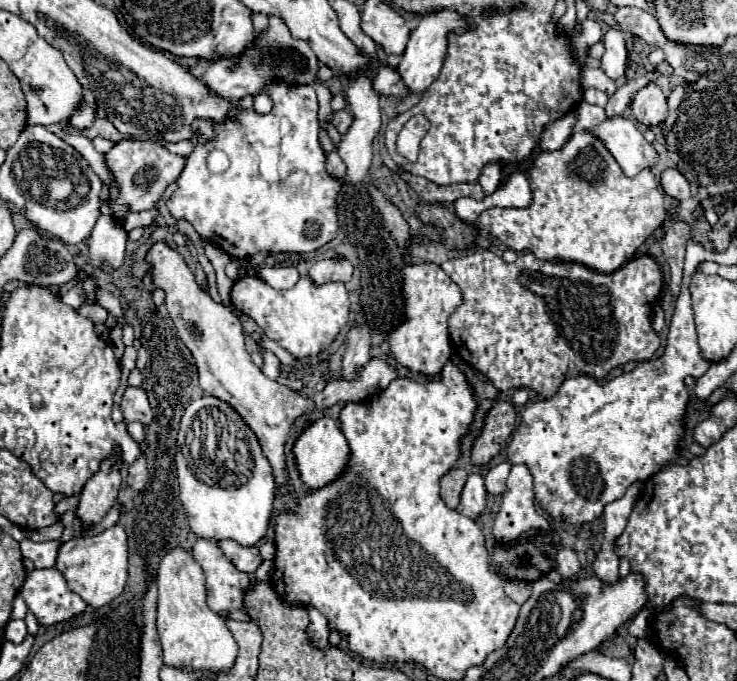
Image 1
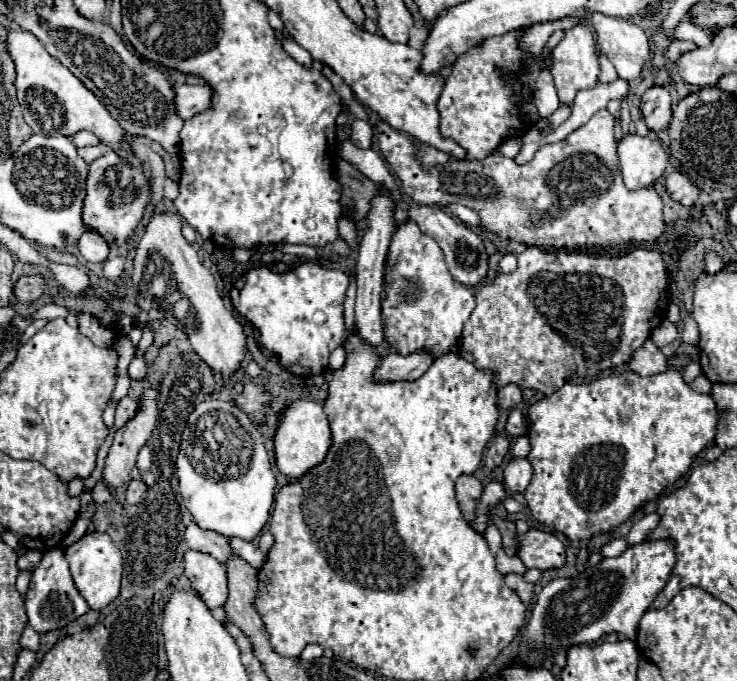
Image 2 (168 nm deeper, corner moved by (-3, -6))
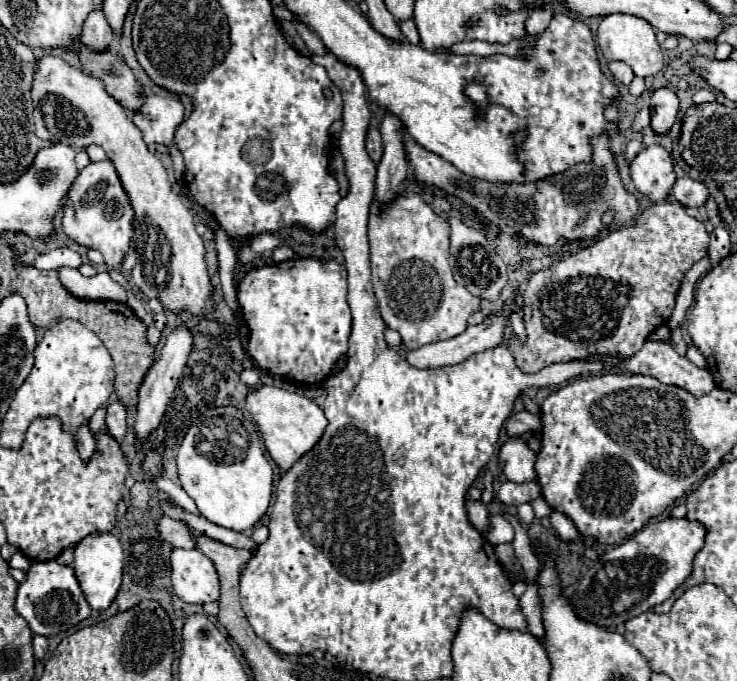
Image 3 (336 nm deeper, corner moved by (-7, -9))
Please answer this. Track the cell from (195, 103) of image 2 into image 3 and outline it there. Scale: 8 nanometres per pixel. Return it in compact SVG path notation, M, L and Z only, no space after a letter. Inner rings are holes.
M148 95L142 113L132 115L132 121L144 133L148 145L166 145L174 161L174 175L180 181L184 175L184 159L174 143L174 131L184 121L184 105L178 95Z

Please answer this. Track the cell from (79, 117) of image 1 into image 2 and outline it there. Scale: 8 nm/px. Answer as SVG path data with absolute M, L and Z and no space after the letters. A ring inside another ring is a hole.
M86 130L74 134L74 136L72 136L72 142L74 142L76 146L98 146L98 144L100 144L100 140L98 140L92 132L86 132Z

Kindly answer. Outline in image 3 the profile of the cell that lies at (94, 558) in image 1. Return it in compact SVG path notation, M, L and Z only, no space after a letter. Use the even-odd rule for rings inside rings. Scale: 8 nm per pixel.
M92 533L76 545L74 561L72 561L76 579L84 591L92 609L108 609L114 601L120 581L122 581L122 567L124 567L124 553L120 541L112 533Z

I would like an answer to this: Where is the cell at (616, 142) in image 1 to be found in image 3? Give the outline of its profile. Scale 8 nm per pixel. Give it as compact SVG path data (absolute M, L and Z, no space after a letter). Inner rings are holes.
M660 145L644 147L630 161L630 177L634 187L650 201L664 201L676 181L670 153Z

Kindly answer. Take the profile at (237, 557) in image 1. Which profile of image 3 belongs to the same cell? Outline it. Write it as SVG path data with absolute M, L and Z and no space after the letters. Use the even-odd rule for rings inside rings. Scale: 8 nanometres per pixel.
M162 517L160 519L160 537L168 543L172 543L174 547L182 547L182 549L194 549L196 547L196 539L190 531L188 525L184 525L182 521L172 521L170 517Z

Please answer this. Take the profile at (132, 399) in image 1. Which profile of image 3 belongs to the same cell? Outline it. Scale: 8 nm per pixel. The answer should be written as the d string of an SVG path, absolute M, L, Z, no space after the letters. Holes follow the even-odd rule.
M114 401L108 405L106 423L108 423L108 433L116 441L122 441L128 429L128 415L126 415L126 407L122 405L122 401Z

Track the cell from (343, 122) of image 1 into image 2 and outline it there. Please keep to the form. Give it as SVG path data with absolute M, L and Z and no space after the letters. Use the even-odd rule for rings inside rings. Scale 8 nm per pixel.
M354 120L350 124L350 140L358 148L370 148L372 146L372 126L364 120Z

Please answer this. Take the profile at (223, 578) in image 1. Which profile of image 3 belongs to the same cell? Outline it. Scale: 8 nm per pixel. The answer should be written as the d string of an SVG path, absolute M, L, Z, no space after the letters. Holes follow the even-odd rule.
M174 549L172 557L172 587L186 603L220 601L220 579L210 557L198 549Z

